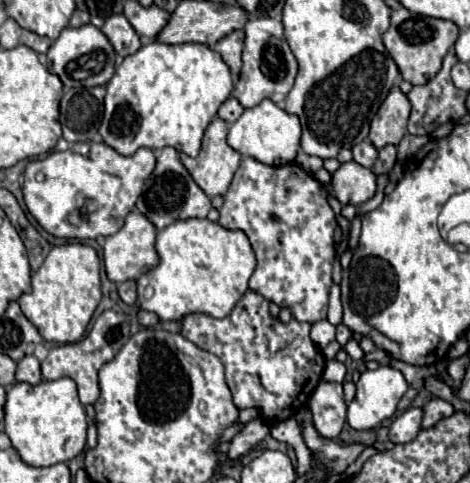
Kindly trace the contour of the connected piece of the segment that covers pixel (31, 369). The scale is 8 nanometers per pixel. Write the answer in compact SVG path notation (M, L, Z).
M25 356L17 362L17 380L27 384L39 384L43 380L39 360L35 356Z

